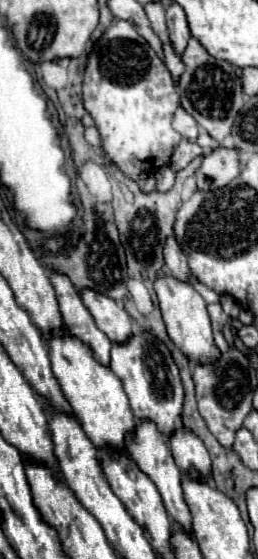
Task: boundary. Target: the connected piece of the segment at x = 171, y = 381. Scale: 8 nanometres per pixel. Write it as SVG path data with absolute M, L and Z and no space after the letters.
M151 331L135 333L123 343L113 343L109 367L123 381L135 419L155 421L159 431L169 437L173 429L179 425L177 421L181 415L183 385L179 379L179 369L165 343L161 343Z

